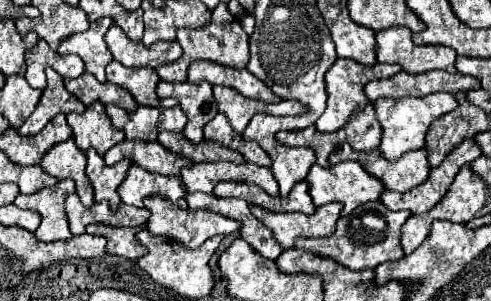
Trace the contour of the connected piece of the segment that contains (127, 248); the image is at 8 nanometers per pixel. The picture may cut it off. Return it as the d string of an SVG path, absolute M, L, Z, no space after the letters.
M91 224L87 234L97 234L107 238L107 252L127 260L139 260L145 256L145 248L135 240L135 234L141 228L111 228L105 224Z

